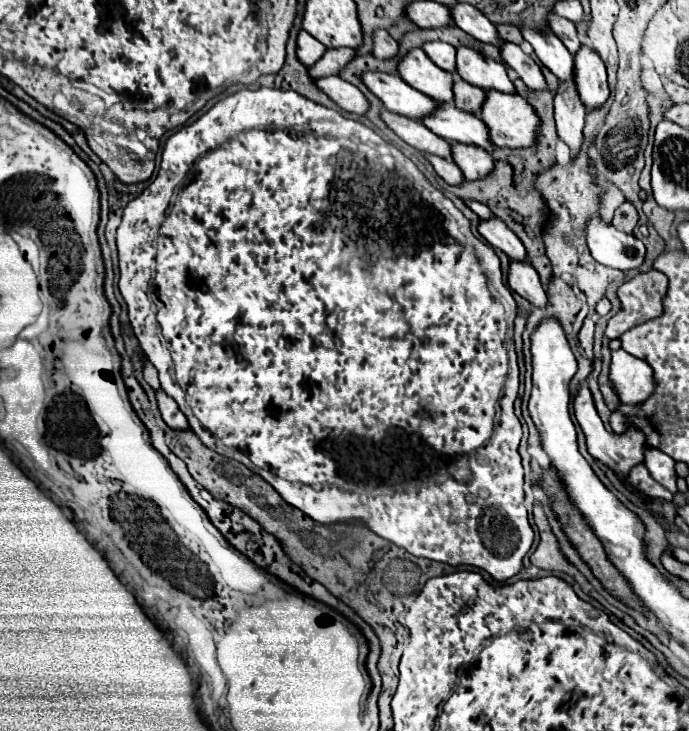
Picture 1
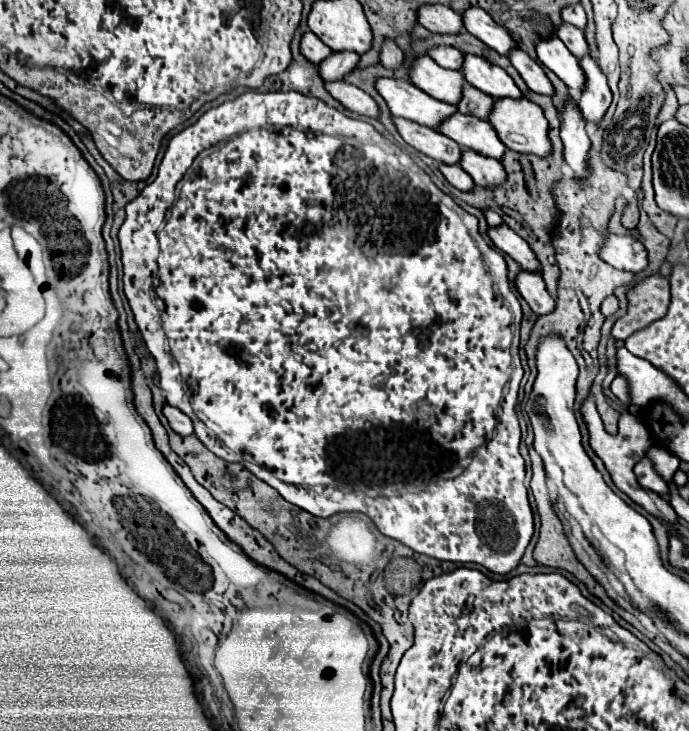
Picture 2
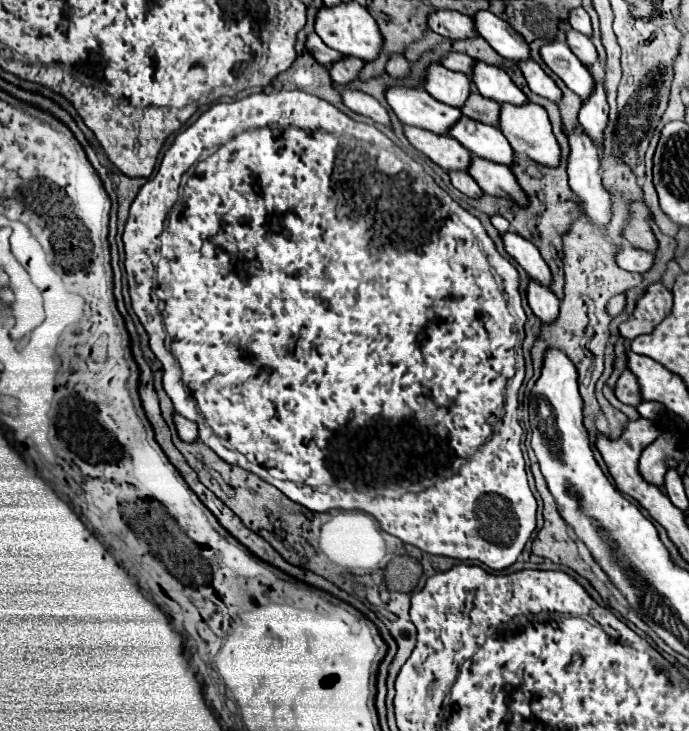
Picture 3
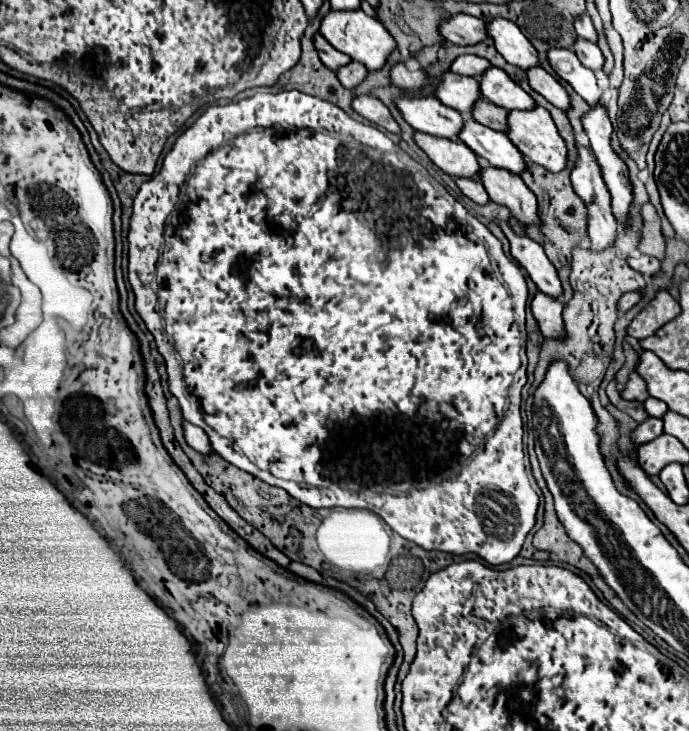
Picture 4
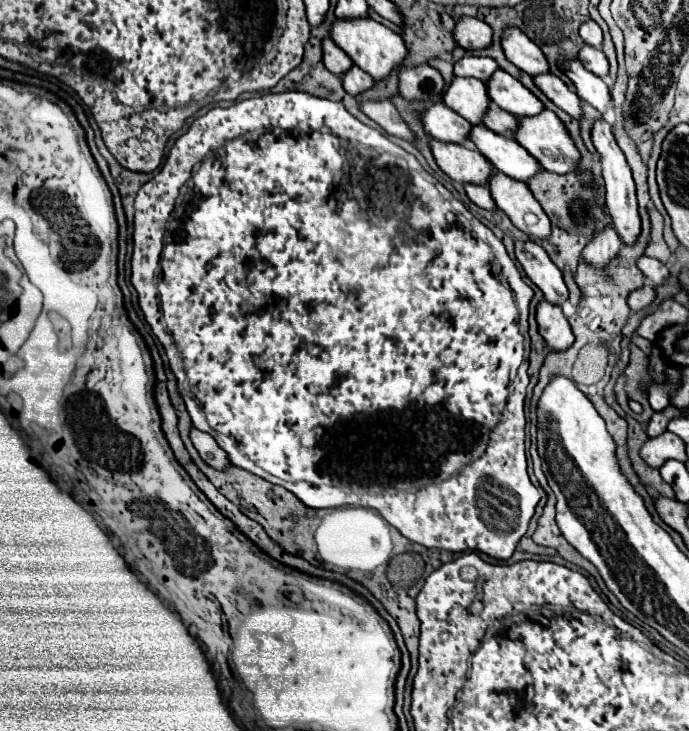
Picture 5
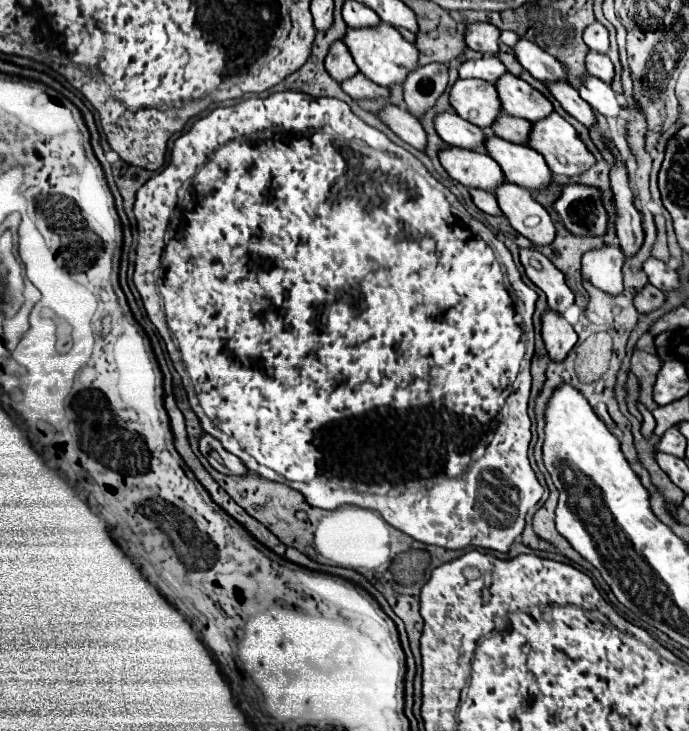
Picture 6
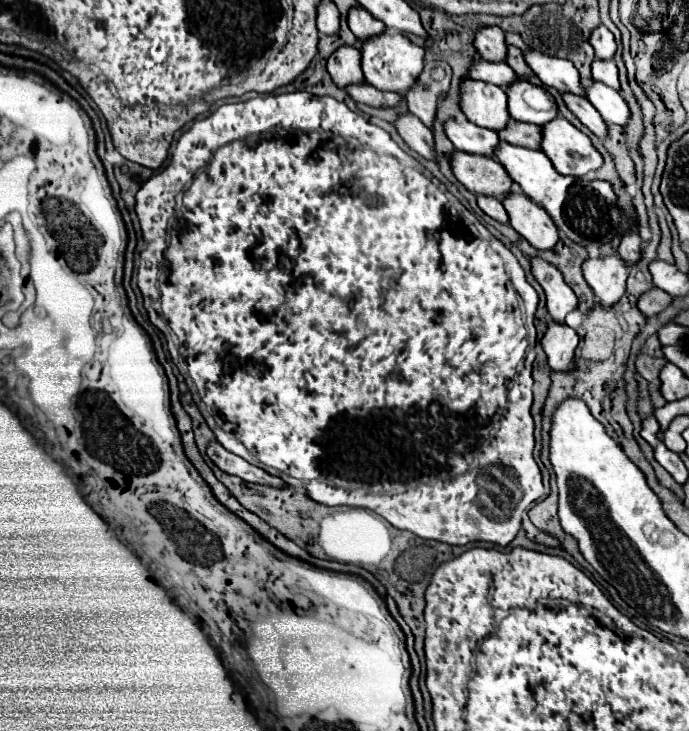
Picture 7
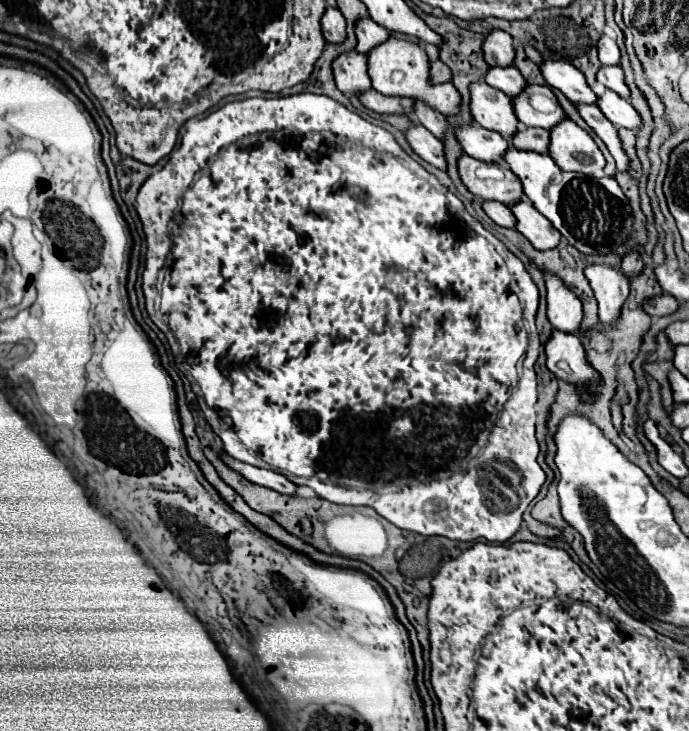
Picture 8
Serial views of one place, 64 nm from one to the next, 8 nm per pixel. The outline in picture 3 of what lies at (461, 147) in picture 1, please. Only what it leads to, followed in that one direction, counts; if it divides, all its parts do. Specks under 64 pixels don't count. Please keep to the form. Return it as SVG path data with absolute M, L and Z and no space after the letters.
M472 156L472 164L468 168L468 174L478 182L478 186L486 194L512 198L518 204L526 204L526 194L520 192L520 186L508 166Z

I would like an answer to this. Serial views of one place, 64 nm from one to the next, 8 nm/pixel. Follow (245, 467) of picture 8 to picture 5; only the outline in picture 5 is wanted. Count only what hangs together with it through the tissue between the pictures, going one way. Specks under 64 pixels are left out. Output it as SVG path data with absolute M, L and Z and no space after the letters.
M192 428L192 430L190 430L190 440L192 440L194 448L198 450L198 454L200 454L212 468L230 466L228 456L216 446L216 442L212 440L212 436L208 436L206 432L202 432L202 430L198 430L198 428Z

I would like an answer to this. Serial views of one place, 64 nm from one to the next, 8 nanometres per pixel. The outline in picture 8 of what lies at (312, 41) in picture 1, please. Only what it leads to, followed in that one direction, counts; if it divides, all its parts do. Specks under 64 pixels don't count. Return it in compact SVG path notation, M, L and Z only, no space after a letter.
M356 50L340 54L336 60L332 60L332 72L338 90L344 94L358 94L372 86L366 74L366 56L360 56Z

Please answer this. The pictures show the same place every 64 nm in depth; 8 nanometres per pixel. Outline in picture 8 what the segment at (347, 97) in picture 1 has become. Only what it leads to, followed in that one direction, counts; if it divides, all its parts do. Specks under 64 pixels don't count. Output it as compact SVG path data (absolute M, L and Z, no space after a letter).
M412 124L406 132L406 142L410 144L410 148L426 162L430 162L432 166L446 170L446 160L444 160L444 146L440 140L436 140L436 136L432 136L432 132L428 132L422 124Z

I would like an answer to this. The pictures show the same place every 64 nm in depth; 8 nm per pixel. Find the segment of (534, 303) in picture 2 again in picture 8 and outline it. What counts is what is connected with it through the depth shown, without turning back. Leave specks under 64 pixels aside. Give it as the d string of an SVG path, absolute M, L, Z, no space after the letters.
M554 328L552 336L544 344L544 350L548 358L546 366L558 378L576 384L578 388L584 388L584 384L598 380L598 374L586 362L586 352L578 334L560 332Z

